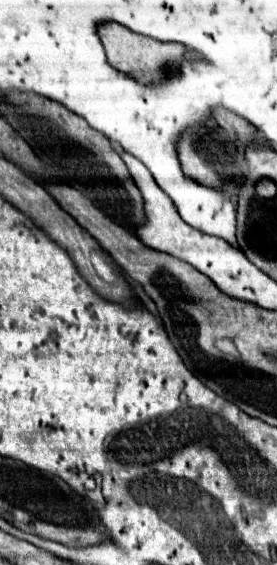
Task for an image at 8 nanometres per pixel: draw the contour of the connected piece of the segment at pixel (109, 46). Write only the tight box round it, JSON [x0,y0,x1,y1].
[98,22,186,84]

